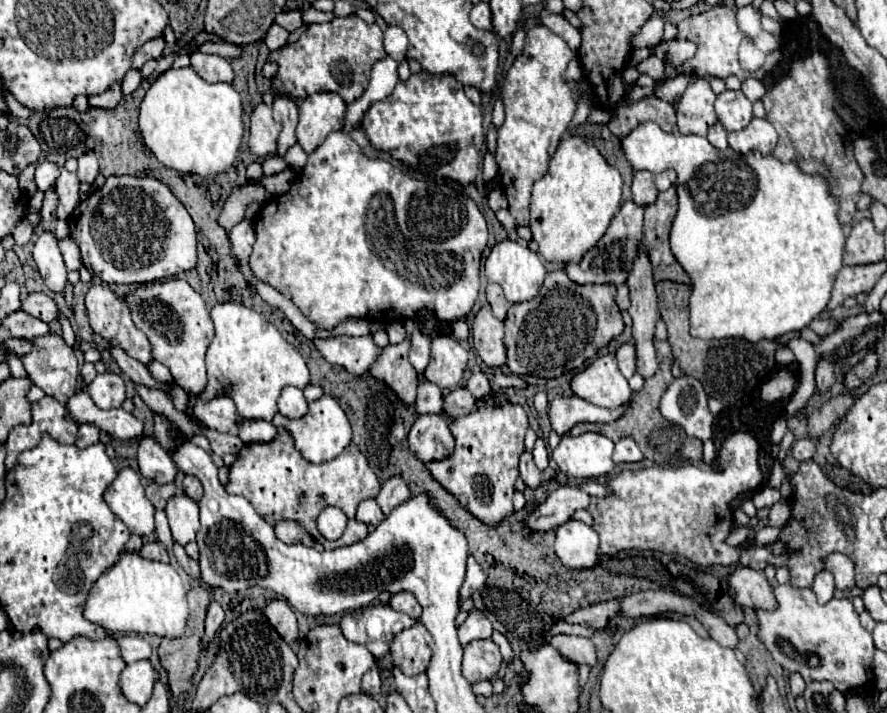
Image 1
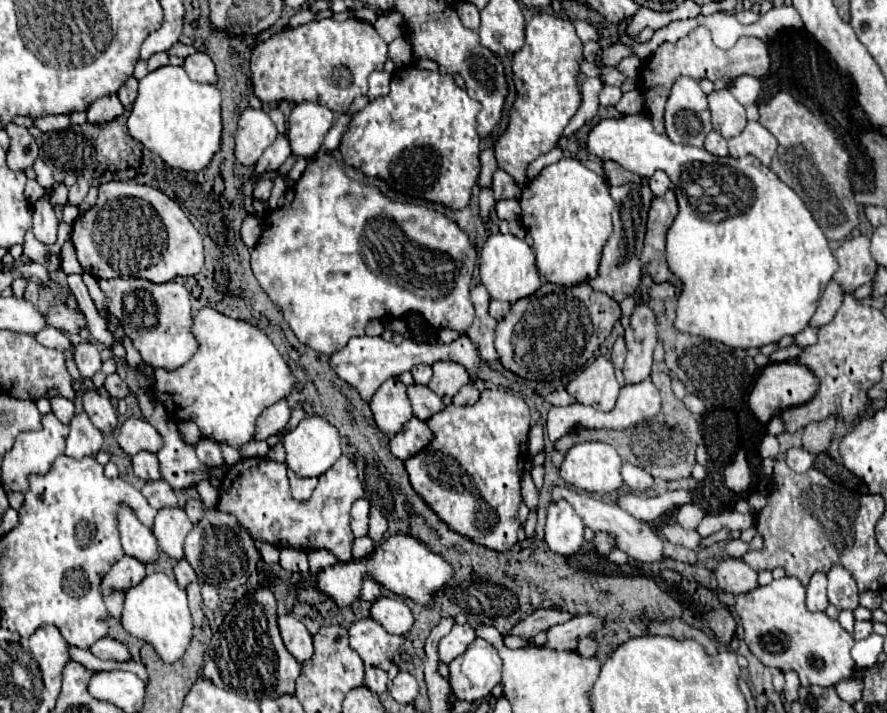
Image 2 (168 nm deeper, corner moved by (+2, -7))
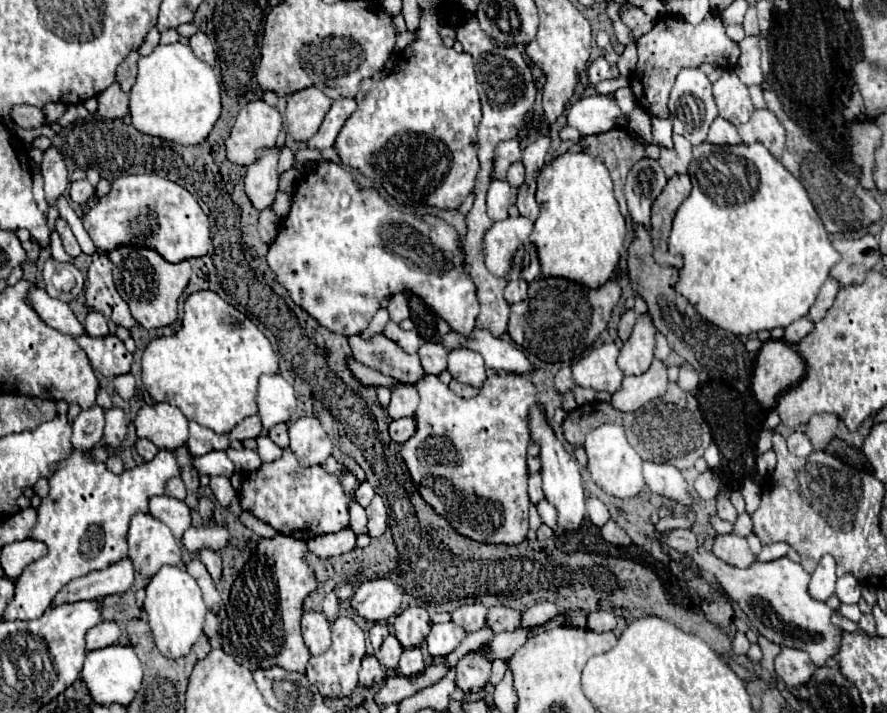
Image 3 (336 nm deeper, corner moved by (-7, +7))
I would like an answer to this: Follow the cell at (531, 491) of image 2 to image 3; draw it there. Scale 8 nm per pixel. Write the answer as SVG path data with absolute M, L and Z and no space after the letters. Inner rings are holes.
M546 500L538 502L538 504L536 504L536 508L538 508L538 514L540 514L542 522L544 522L544 524L548 524L554 532L558 532L558 512L556 512L556 508L554 508L554 506L550 506Z

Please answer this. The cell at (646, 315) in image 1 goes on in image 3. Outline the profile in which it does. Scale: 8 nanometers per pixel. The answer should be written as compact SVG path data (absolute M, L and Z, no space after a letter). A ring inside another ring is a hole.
M650 314L640 316L618 356L618 368L626 376L644 374L650 368L650 362L654 358L654 334L656 328L650 320Z

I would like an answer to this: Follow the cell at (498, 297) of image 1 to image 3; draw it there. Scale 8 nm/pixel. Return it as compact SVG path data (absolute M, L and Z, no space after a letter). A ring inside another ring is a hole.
M516 280L516 282L508 282L506 290L504 290L504 298L508 304L516 304L522 302L526 298L526 290L528 290L528 282Z

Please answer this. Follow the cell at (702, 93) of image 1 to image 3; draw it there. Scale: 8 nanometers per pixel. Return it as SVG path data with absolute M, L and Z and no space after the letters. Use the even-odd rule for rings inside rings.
M684 68L676 76L668 108L670 108L672 120L674 120L674 132L688 138L692 142L692 146L702 144L706 140L706 134L708 134L712 120L718 116L718 110L716 110L716 104L712 98L712 84L706 78L706 74L700 72L698 68Z

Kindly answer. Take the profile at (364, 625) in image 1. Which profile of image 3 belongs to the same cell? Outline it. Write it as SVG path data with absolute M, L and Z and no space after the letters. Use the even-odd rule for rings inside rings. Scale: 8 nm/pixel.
M374 624L372 628L370 628L370 642L372 642L372 646L374 646L374 650L378 650L380 646L382 646L382 640L388 636L388 628L384 626L384 624Z

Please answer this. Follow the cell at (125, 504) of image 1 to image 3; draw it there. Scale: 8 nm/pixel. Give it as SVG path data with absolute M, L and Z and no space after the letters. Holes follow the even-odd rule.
M150 514L132 516L128 546L134 568L146 580L150 580L164 564L178 566L182 562L180 544L172 536L170 528Z

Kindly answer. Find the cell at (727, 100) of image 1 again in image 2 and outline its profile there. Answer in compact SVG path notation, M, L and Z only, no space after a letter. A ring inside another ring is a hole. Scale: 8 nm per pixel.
M715 90L707 96L707 100L713 118L713 128L721 136L733 138L745 128L747 124L745 108L735 100L735 96L729 90Z

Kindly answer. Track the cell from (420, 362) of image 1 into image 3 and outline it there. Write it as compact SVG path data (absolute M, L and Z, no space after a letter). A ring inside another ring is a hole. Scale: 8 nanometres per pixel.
M424 342L418 350L420 360L422 360L422 368L426 374L440 374L442 370L446 370L446 356L448 350L438 344L438 342Z

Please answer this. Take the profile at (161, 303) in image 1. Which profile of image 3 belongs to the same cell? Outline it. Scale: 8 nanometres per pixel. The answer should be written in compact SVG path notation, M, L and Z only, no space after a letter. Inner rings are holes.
M118 246L112 252L106 252L106 256L114 264L112 276L114 276L118 294L128 302L132 316L146 330L168 326L178 318L178 298L190 280L188 260L170 264L156 250L134 248L134 246Z

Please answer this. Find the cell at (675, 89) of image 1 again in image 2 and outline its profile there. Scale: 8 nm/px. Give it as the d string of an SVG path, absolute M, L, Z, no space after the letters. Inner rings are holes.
M633 90L633 92L627 92L619 104L615 106L619 110L621 116L633 116L633 114L641 114L643 108L645 108L645 98L641 94L641 90Z

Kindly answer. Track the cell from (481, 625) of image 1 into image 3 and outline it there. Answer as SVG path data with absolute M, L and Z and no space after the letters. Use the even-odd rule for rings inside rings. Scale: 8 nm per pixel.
M446 622L446 624L432 624L432 630L426 638L426 648L434 658L444 658L448 656L454 648L458 648L462 644L462 640L466 638L466 632L462 626L456 626L454 622Z

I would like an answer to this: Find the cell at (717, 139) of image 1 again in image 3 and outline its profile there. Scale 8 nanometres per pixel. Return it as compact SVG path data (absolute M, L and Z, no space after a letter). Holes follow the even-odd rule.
M716 118L708 130L708 138L706 142L710 144L718 144L718 146L724 146L724 144L740 144L740 136L738 136L738 130L734 124L730 124L728 120L724 118Z

